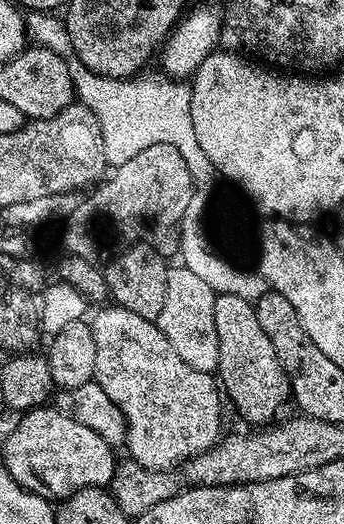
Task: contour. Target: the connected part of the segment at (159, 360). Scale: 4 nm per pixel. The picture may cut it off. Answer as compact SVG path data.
M110 306L99 309L104 311L97 312L95 319L90 320L93 345L97 345L94 382L99 383L101 389L105 389L105 393L109 393L109 399L117 405L117 409L121 409L125 417L125 450L131 454L128 456L151 471L174 472L182 468L193 456L208 451L220 442L219 422L223 419L223 411L219 408L220 384L212 372L185 365L185 361L181 361L180 355L177 354L177 349L173 349L165 333L161 333L158 322L137 317L137 313L129 313L129 309L124 307Z

